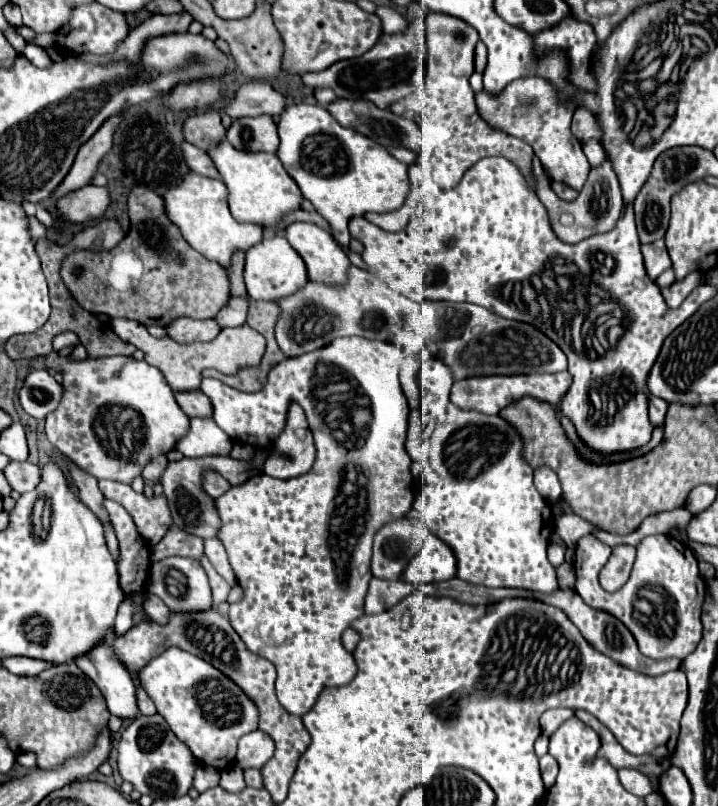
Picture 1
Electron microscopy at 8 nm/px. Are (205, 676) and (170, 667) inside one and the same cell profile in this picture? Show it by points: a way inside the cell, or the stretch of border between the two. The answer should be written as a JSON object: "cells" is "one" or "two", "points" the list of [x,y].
{"cells":"one","points":[[185,673]]}

